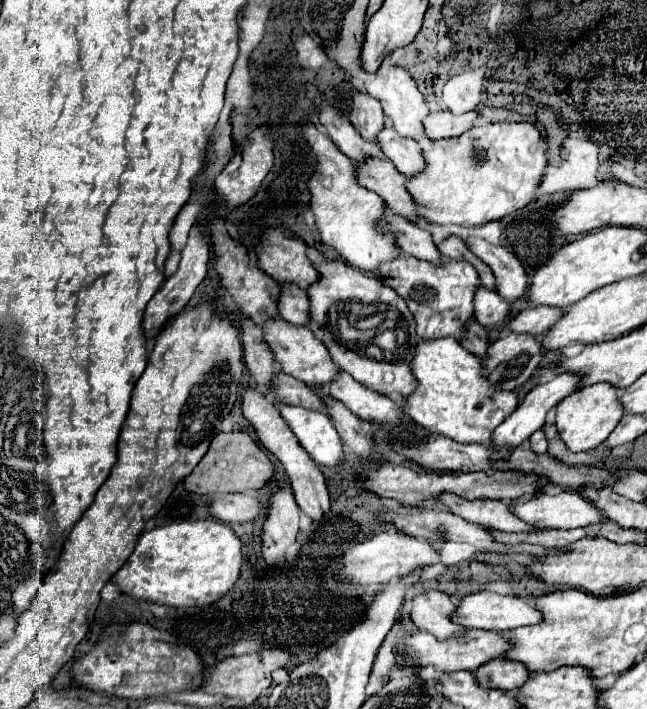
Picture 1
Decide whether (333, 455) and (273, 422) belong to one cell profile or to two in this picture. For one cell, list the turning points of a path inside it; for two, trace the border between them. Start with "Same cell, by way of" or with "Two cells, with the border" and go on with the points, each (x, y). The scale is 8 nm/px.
Two cells, with the border (278, 406), (280, 414), (287, 422), (287, 425), (293, 430), (301, 447), (307, 451), (310, 458), (314, 459), (318, 466)

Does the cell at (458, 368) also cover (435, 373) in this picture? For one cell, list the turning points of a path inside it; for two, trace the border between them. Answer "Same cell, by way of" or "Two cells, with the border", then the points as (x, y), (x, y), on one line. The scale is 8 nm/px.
Same cell, by way of (447, 374)

